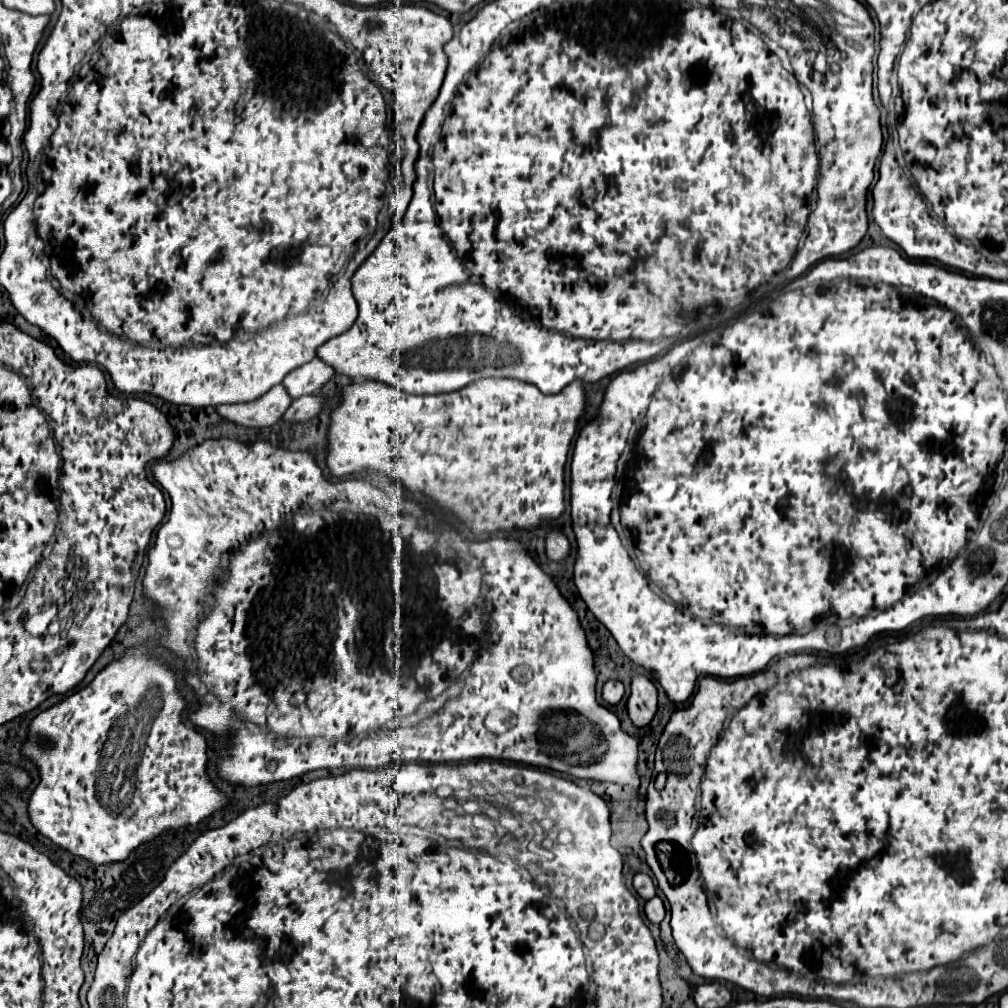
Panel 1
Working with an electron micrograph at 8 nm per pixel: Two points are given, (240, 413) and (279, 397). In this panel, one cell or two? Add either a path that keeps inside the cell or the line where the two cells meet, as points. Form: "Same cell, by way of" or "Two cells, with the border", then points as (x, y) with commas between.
Same cell, by way of (259, 407)

